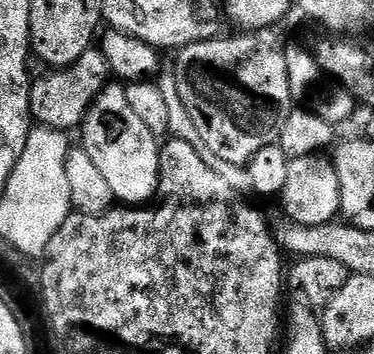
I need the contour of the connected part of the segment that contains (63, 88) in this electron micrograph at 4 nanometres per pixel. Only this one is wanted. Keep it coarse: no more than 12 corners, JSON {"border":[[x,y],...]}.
{"border":[[91,47],[71,66],[32,81],[29,115],[40,127],[80,129],[110,83]]}

